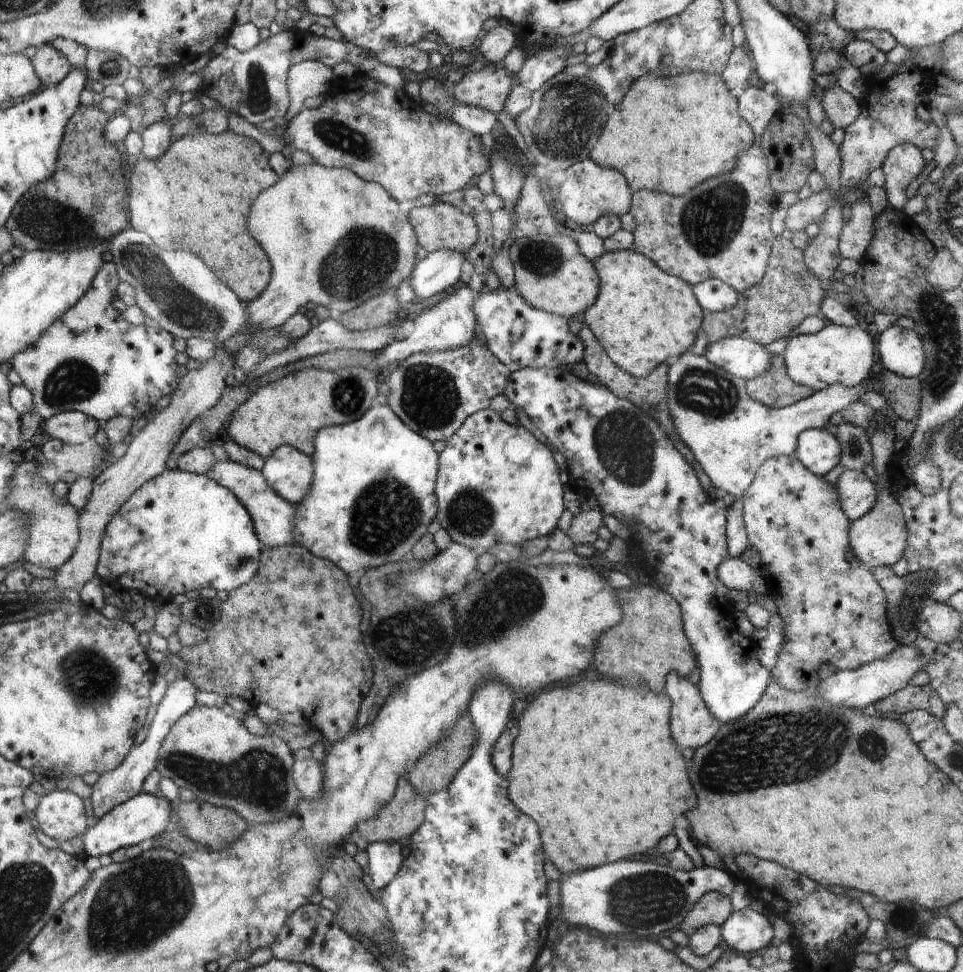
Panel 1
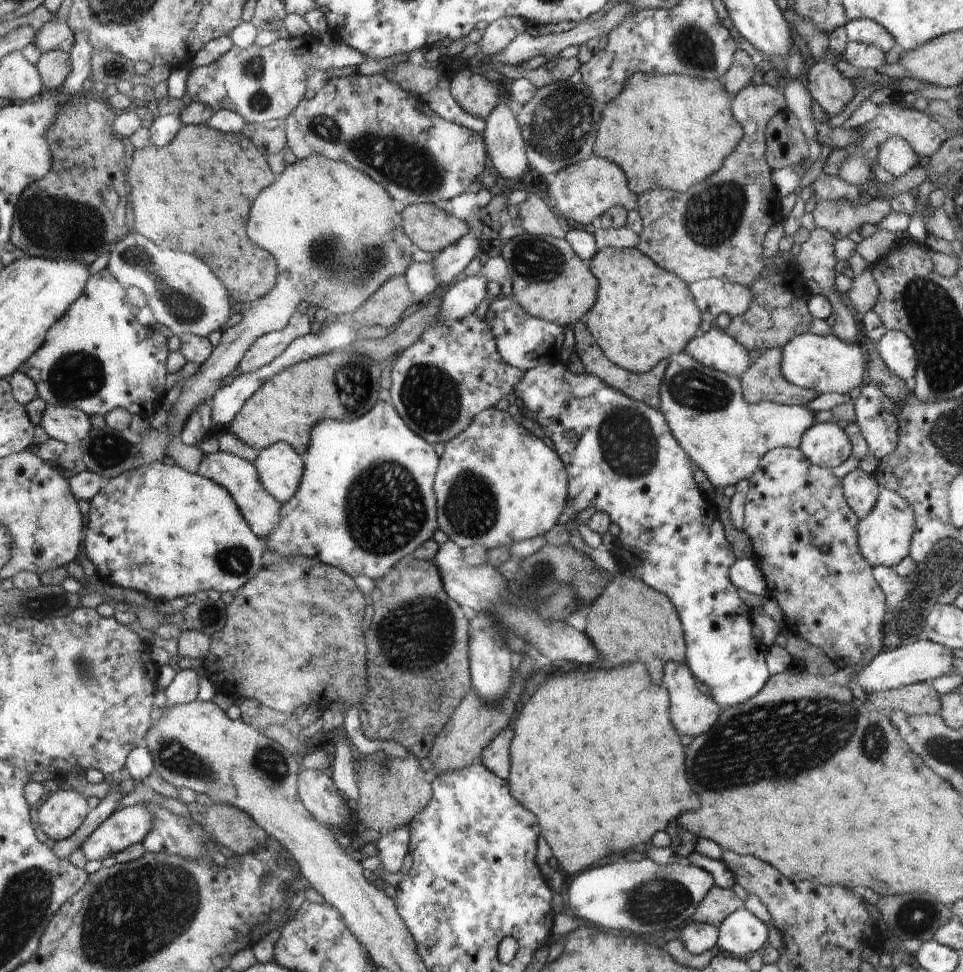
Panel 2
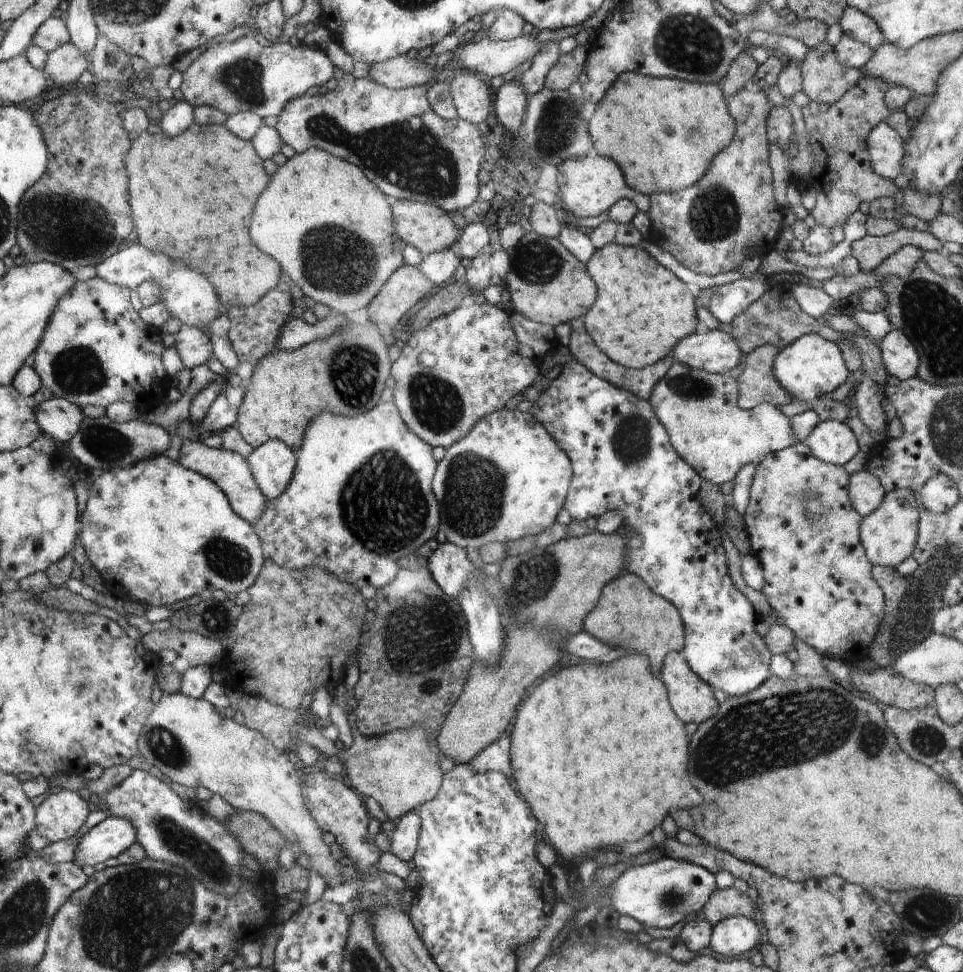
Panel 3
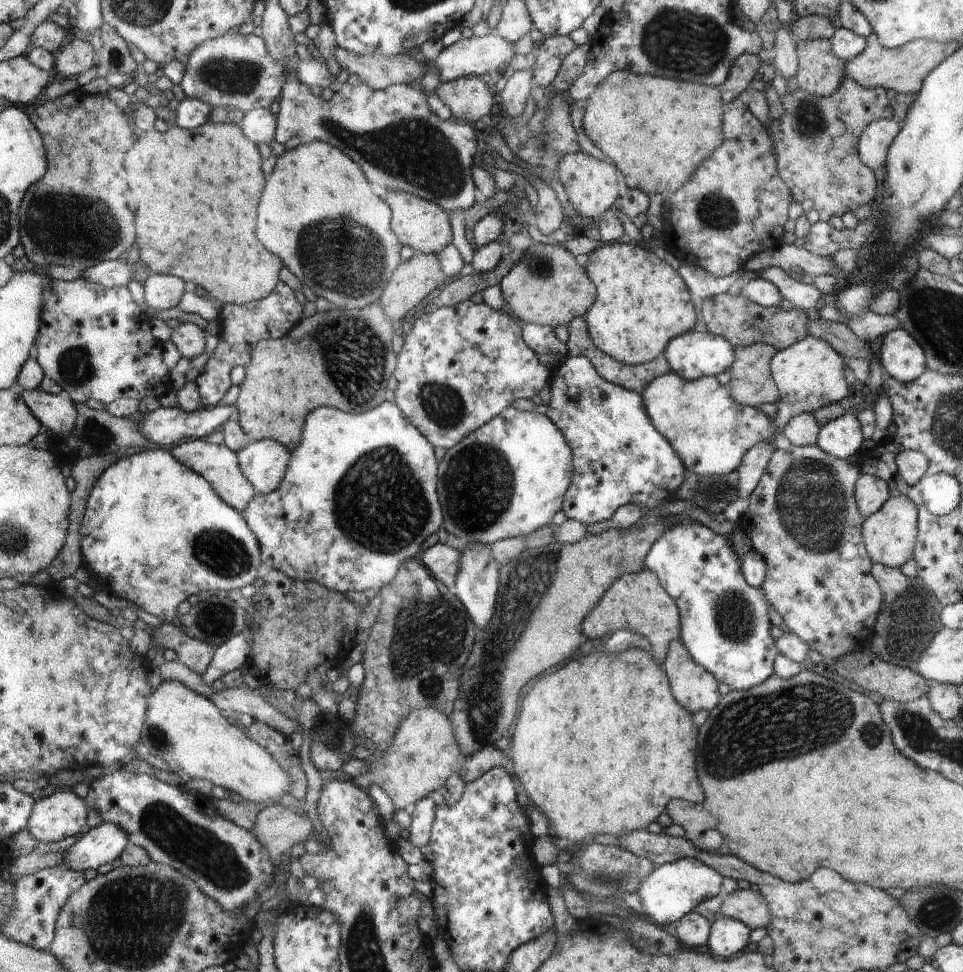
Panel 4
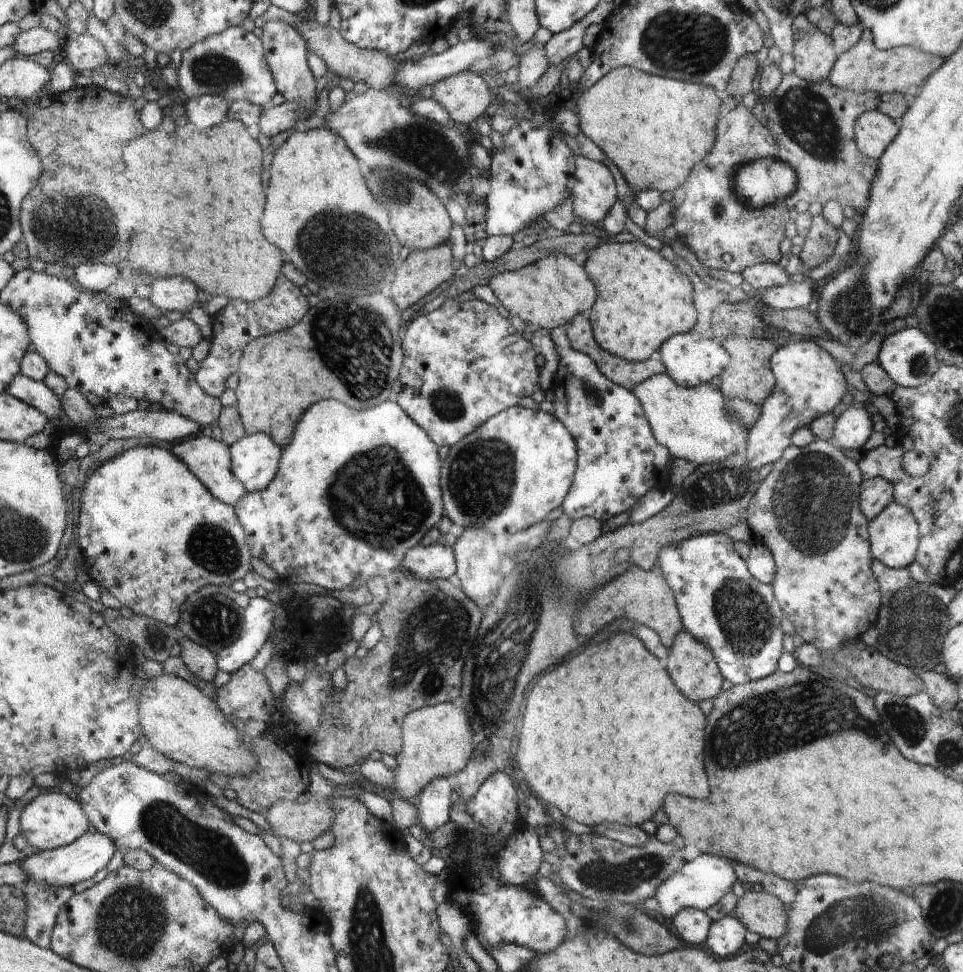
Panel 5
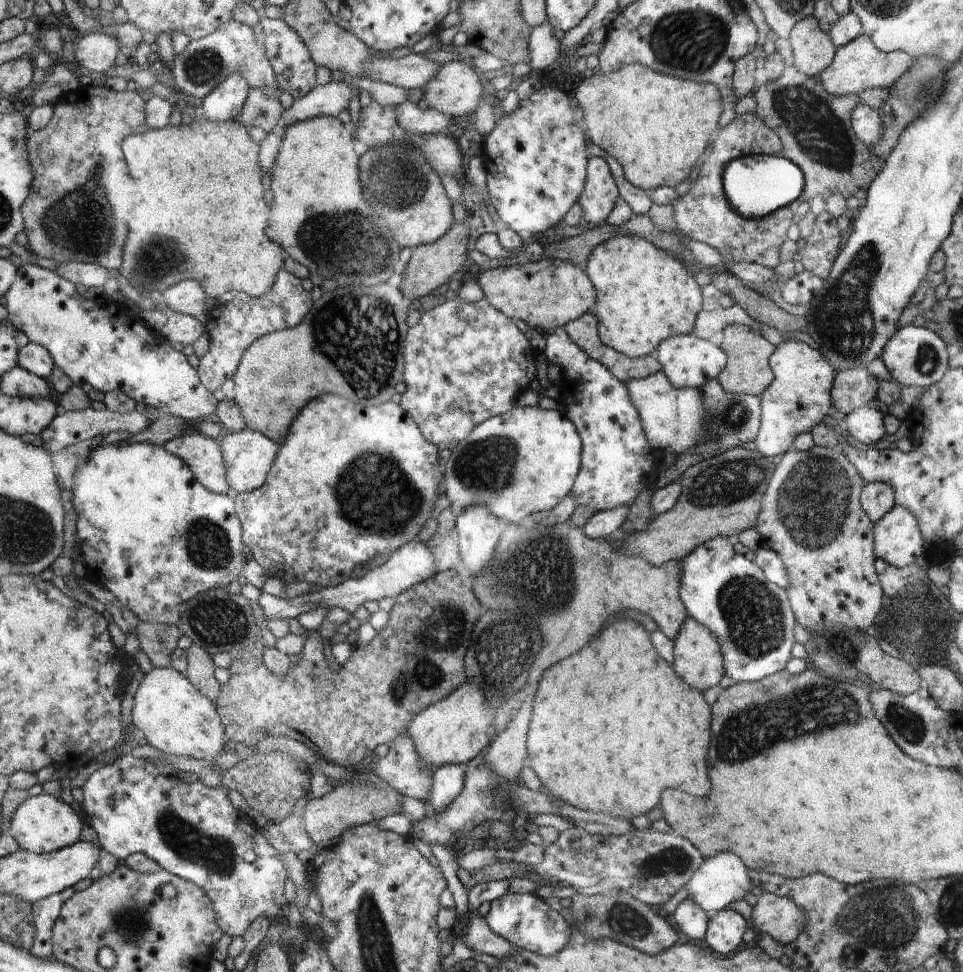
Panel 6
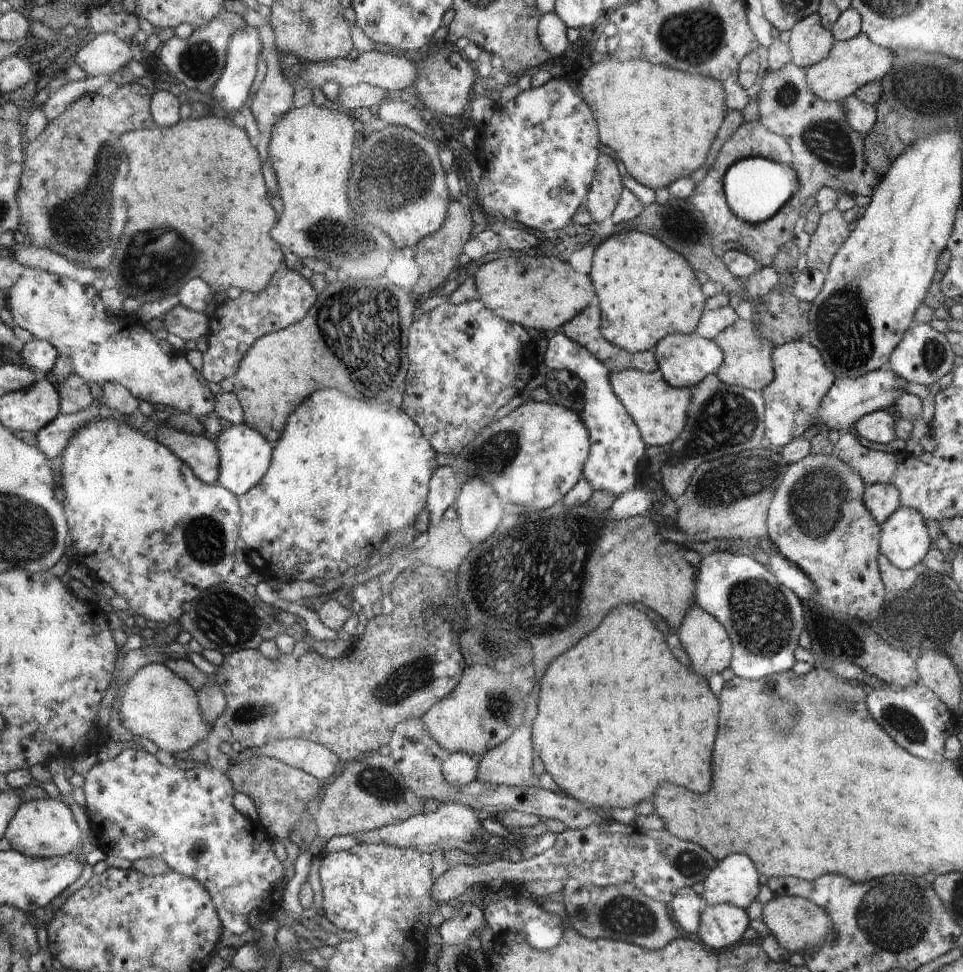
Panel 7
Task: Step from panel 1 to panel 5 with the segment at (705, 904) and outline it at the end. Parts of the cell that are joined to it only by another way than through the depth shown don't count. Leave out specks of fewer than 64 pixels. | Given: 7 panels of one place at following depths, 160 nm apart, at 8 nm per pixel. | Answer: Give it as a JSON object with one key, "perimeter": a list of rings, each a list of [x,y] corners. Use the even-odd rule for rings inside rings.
{"perimeter":[[[746,891],[738,899],[734,914],[740,917],[750,932],[768,939],[780,939],[788,928],[783,902],[764,891]]]}

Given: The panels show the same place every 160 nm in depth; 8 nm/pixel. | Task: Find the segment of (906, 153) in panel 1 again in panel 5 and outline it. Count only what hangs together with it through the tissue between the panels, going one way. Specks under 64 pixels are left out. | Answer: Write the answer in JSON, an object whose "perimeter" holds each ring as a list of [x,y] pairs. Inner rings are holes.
{"perimeter":[[[876,109],[863,112],[855,124],[855,143],[866,156],[879,159],[897,138],[898,126]]]}

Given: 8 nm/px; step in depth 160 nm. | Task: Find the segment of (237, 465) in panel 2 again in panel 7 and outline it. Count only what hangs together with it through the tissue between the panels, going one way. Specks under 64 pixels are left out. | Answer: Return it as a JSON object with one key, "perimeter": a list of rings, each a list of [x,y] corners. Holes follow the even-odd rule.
{"perimeter":[[[165,423],[158,424],[157,440],[166,445],[180,460],[190,465],[193,472],[206,484],[214,484],[219,478],[219,447],[206,434],[188,434],[169,427]]]}

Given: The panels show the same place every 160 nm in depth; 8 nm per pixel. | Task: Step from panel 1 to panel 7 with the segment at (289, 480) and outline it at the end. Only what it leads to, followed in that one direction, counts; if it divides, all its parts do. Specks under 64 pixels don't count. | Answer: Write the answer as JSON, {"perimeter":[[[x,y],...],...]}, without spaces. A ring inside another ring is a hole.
{"perimeter":[[[246,422],[222,431],[214,441],[219,447],[219,478],[216,484],[235,492],[236,496],[246,495],[266,474],[273,444]]]}

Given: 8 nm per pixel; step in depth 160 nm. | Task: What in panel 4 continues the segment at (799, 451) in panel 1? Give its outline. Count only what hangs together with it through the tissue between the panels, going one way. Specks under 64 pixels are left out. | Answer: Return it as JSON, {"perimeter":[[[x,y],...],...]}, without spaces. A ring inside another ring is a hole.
{"perimeter":[[[844,413],[820,427],[817,445],[829,456],[845,460],[858,453],[864,441],[863,428],[856,415]]]}

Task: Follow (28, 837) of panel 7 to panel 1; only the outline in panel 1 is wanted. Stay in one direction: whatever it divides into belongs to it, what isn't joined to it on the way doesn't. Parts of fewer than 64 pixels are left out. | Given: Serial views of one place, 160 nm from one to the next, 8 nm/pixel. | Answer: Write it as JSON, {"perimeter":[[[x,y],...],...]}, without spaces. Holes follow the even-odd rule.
{"perimeter":[[[56,790],[45,794],[35,812],[40,830],[57,841],[82,838],[88,826],[82,797],[69,791]]]}

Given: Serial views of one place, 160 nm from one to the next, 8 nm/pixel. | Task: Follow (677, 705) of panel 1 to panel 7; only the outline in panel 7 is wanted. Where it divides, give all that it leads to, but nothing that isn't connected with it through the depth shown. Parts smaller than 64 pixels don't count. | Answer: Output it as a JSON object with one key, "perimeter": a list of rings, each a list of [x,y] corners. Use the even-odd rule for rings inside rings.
{"perimeter":[[[694,604],[683,622],[680,626],[680,640],[696,672],[710,676],[730,666],[733,644],[720,620]]]}

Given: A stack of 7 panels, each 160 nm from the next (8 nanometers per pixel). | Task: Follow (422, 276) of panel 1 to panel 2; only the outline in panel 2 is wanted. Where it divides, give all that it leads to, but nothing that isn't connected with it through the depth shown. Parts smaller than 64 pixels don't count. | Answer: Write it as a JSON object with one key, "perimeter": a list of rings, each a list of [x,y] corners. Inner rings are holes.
{"perimeter":[[[472,233],[464,235],[458,243],[434,255],[437,279],[441,284],[452,282],[480,254],[479,240]]]}

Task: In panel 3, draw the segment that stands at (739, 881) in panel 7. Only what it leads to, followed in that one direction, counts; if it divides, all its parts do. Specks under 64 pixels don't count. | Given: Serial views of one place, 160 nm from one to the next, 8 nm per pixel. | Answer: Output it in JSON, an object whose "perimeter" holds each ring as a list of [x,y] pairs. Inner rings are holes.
{"perimeter":[[[662,857],[642,866],[628,868],[610,886],[612,885],[614,885],[614,888],[610,890],[610,905],[614,906],[621,916],[632,916],[634,921],[643,923],[644,926],[651,926],[650,928],[654,929],[670,928],[684,918],[689,918],[690,914],[694,914],[694,912],[706,906],[707,900],[718,890],[715,875],[707,868],[692,864],[689,861],[669,859],[668,857]]]}

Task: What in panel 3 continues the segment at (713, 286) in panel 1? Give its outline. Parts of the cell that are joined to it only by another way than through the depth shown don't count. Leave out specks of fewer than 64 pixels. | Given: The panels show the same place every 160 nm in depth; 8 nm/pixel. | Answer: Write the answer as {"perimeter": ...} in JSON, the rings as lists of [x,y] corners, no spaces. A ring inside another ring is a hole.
{"perimeter":[[[742,278],[707,289],[695,288],[695,292],[700,304],[708,308],[716,320],[728,324],[738,313],[767,293],[771,286],[767,278]]]}

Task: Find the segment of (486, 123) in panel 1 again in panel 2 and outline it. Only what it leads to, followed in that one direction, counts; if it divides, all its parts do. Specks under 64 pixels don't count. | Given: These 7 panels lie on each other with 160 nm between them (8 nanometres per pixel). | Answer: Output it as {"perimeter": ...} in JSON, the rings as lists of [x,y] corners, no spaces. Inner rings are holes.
{"perimeter":[[[449,85],[443,88],[437,86],[434,91],[427,92],[426,95],[422,96],[422,99],[438,116],[448,122],[467,126],[476,132],[485,130],[485,120],[466,114],[463,108],[460,108],[460,105],[453,100]]]}

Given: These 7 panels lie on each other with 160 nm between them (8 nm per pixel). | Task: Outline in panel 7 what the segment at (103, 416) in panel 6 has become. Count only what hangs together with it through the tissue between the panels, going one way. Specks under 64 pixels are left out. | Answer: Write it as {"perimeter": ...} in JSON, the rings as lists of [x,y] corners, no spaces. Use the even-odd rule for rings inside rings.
{"perimeter":[[[92,403],[88,408],[74,412],[74,414],[60,413],[55,424],[54,422],[48,423],[38,432],[36,446],[45,457],[48,457],[49,461],[56,462],[66,450],[75,432],[87,422],[99,418],[99,410],[100,406]]]}

